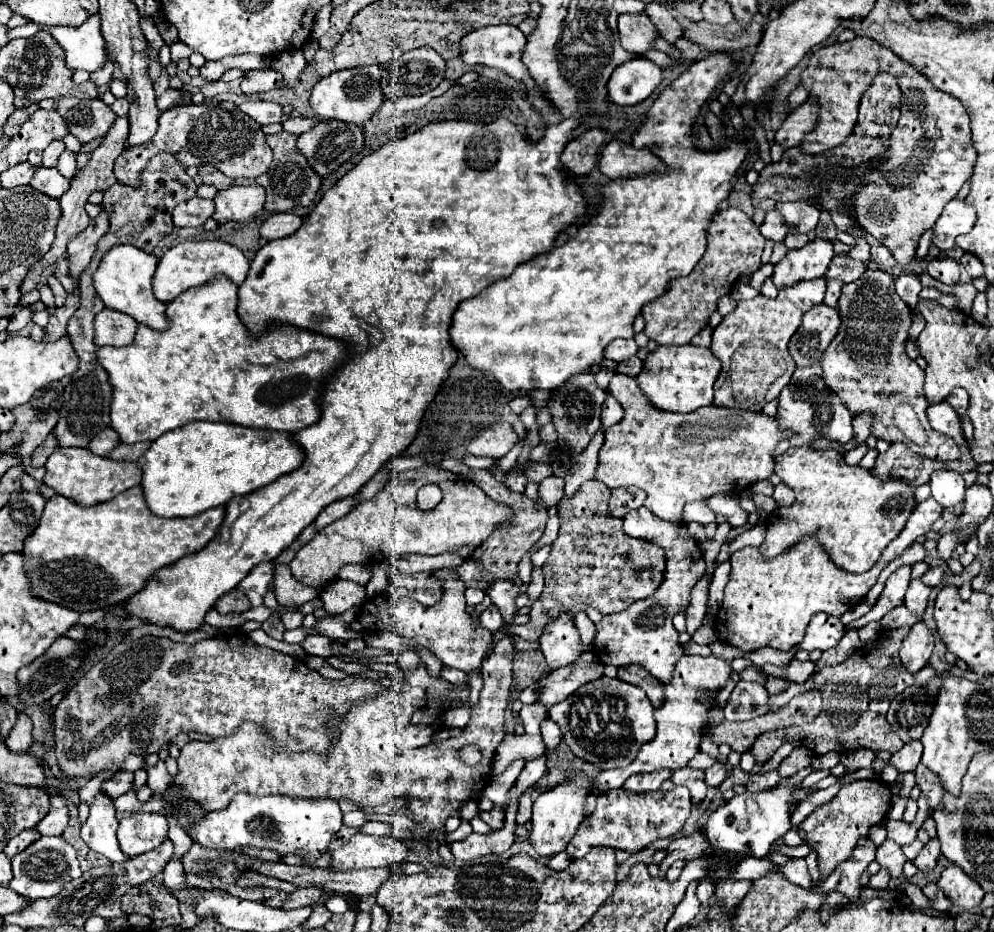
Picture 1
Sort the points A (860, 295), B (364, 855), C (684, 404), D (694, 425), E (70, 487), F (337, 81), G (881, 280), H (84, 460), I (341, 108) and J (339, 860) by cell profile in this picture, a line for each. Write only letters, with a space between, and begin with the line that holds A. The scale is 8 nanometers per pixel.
A G
B J
C
D
E H
F I

